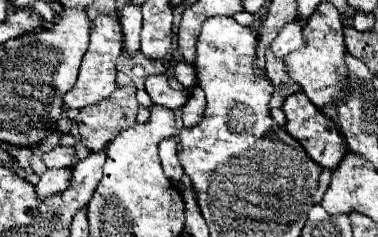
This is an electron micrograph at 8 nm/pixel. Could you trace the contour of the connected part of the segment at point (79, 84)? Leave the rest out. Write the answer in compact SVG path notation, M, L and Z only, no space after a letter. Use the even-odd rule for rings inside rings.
M100 16L92 24L92 36L90 36L90 46L82 58L80 74L70 92L64 96L64 104L68 108L84 108L90 104L100 102L102 98L110 96L116 90L116 58L120 56L122 50L122 28L120 22L116 22L110 16Z

